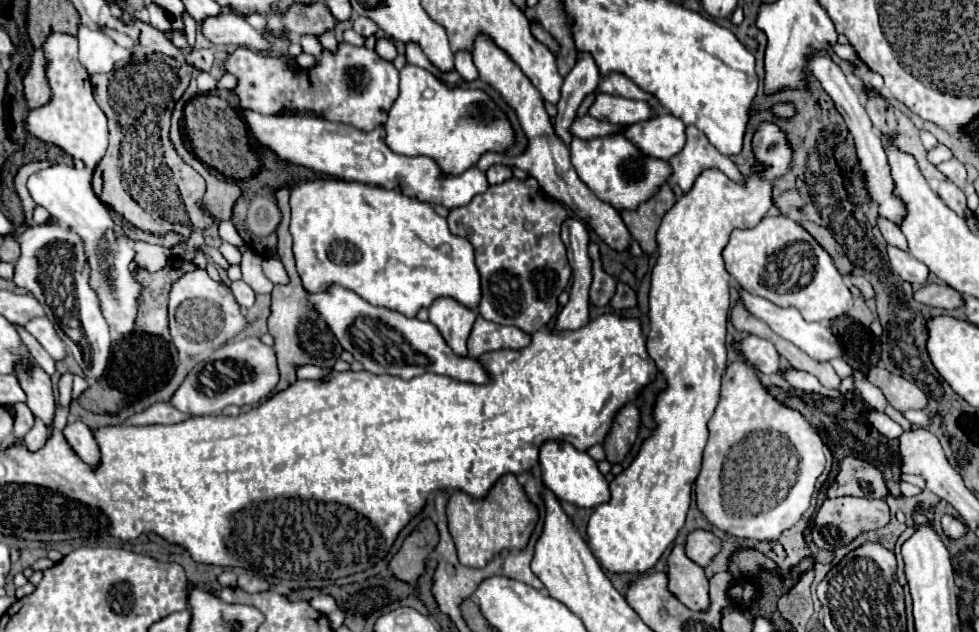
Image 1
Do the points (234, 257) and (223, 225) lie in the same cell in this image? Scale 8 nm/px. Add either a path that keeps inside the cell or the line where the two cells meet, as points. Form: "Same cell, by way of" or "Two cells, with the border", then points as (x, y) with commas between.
Two cells, with the border (220, 241), (229, 242), (230, 244), (233, 244), (237, 247)

